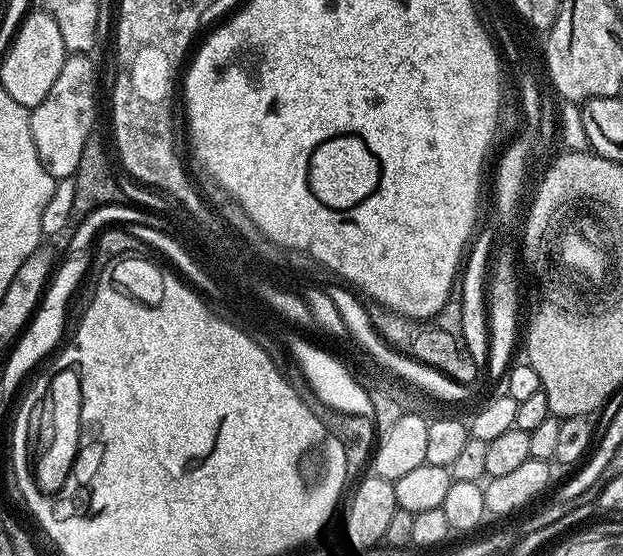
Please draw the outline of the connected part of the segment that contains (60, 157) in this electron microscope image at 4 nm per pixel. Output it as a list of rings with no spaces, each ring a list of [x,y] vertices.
[[[86,56],[67,57],[64,68],[60,68],[60,76],[56,76],[56,84],[52,84],[52,92],[44,96],[39,106],[30,110],[30,127],[32,140],[36,144],[38,159],[56,180],[73,178],[76,164],[80,164],[80,152],[84,152],[86,129],[89,129],[91,118],[91,73],[96,69],[95,63]]]

